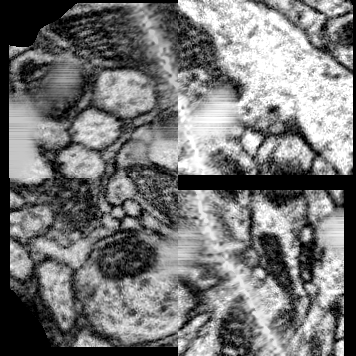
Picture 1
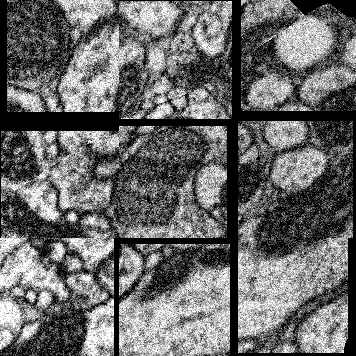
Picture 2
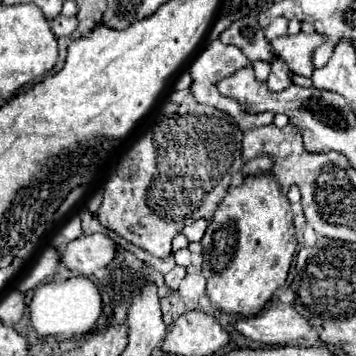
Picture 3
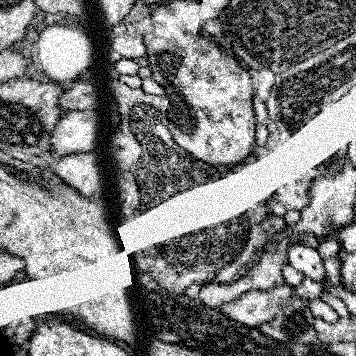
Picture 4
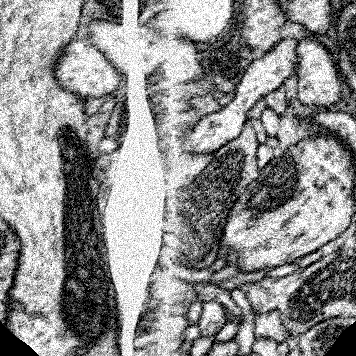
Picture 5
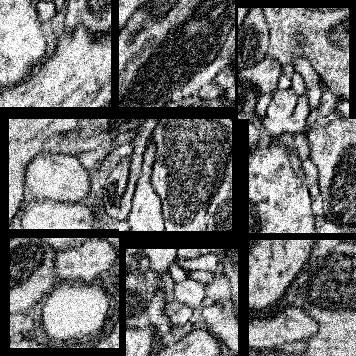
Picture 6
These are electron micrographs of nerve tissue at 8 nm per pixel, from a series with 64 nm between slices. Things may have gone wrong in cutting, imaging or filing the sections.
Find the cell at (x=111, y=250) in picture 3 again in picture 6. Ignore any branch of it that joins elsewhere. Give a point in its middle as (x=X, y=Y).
(x=88, y=263)

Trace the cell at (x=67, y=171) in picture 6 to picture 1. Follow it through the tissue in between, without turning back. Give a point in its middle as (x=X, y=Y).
(x=128, y=94)

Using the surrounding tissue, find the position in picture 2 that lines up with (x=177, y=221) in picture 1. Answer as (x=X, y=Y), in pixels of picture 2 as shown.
(x=145, y=147)

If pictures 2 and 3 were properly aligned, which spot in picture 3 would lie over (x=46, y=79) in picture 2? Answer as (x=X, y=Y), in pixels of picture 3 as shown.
(x=311, y=250)

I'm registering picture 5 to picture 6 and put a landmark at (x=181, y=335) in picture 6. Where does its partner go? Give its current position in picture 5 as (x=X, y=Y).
(x=293, y=79)

